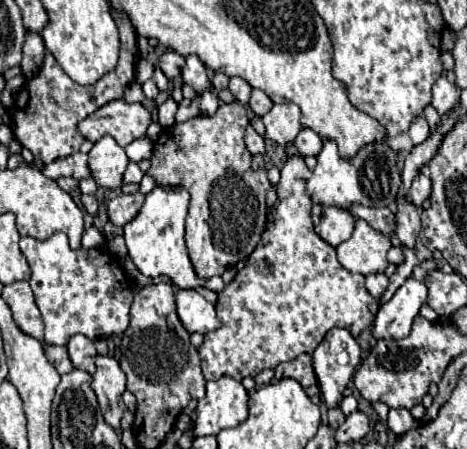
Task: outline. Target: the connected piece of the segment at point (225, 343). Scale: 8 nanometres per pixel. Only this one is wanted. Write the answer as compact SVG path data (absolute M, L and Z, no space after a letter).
M299 154L291 156L291 158L285 162L285 166L281 168L281 180L279 180L279 184L277 184L277 202L275 202L275 206L273 206L271 212L269 212L267 228L265 228L265 232L263 232L263 236L261 236L259 248L255 248L255 252L253 252L253 254L249 256L249 260L247 260L247 266L245 266L243 270L239 270L237 276L235 276L235 280L233 280L231 284L227 284L225 290L219 294L219 300L217 300L217 318L221 320L221 328L217 328L215 332L207 332L207 334L205 334L205 340L203 340L201 348L199 348L201 368L203 368L203 376L205 376L207 380L219 380L221 376L231 376L231 378L235 378L235 380L243 380L245 376L257 376L261 370L265 370L265 368L277 368L277 364L281 364L281 362L285 362L285 360L293 360L293 358L297 358L297 356L303 354L303 352L313 354L313 350L315 350L317 344L323 340L323 336L325 336L331 328L335 328L335 326L347 328L347 330L357 338L357 336L359 336L365 328L369 328L369 326L373 324L373 320L375 320L375 312L379 310L379 302L367 292L363 274L355 274L355 272L349 272L347 268L343 268L343 266L339 264L337 256L335 256L335 248L329 246L325 240L321 240L321 238L315 234L315 230L313 230L313 224L311 224L311 198L309 198L307 192L305 192L305 182L307 182L309 176L311 176L311 170L305 166L303 156L299 156Z

